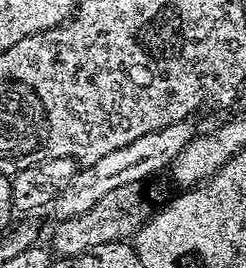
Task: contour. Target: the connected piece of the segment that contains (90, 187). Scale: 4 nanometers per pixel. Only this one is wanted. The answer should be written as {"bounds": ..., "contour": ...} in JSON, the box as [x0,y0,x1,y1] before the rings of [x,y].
{"bounds":[51,121,195,220],"contour":[[[178,121],[170,124],[169,127],[162,128],[161,131],[150,132],[140,139],[135,139],[133,143],[117,151],[111,151],[108,155],[103,155],[101,159],[88,162],[82,166],[68,183],[66,188],[58,194],[51,204],[51,211],[54,211],[56,220],[67,220],[75,218],[90,207],[95,206],[102,196],[109,195],[110,191],[117,190],[118,187],[142,184],[145,179],[155,173],[170,168],[170,165],[185,149],[195,136],[195,130],[187,121]]]}

